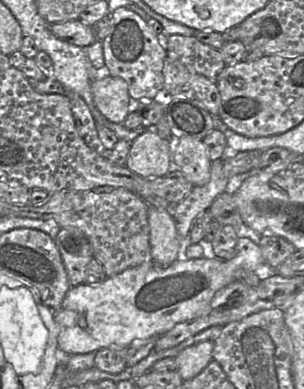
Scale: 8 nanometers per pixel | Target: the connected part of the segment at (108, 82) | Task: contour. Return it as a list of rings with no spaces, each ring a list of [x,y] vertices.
[[[106,75],[92,83],[94,104],[110,122],[123,124],[132,111],[134,100],[130,97],[126,81],[120,77]]]

